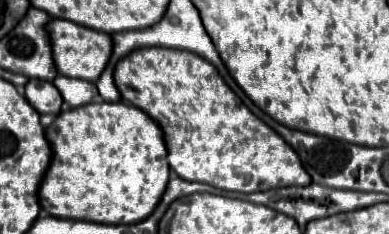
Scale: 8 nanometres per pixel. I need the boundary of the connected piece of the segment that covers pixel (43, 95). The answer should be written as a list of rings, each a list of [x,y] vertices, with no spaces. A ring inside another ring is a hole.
[[[32,78],[26,84],[26,100],[40,114],[56,116],[60,112],[60,106],[62,106],[60,92],[56,92],[56,86],[52,82],[48,82],[48,80]]]

